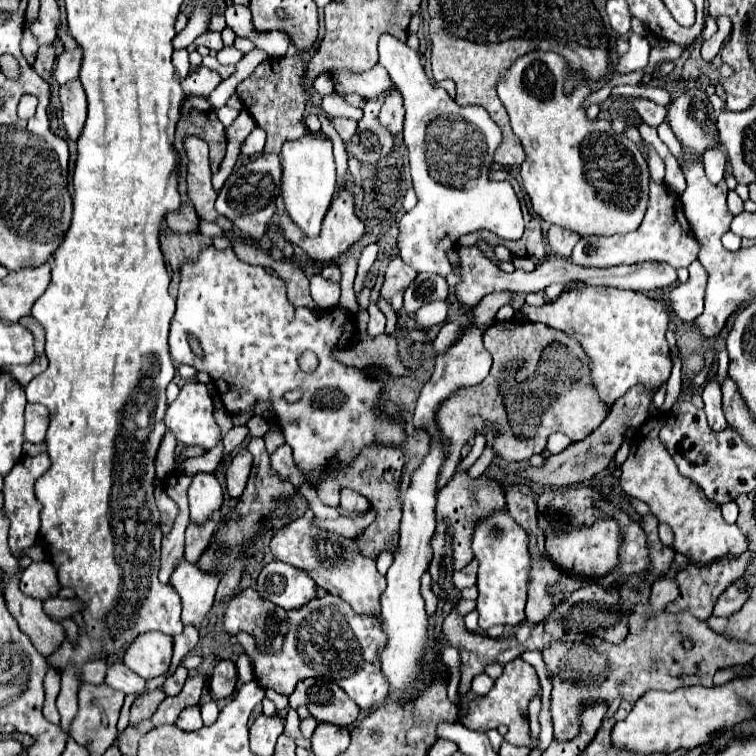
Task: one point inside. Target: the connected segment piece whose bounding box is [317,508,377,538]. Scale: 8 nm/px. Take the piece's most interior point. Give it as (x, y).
(349, 527)

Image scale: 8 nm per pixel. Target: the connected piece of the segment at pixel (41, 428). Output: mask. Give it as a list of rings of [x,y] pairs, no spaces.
[[[27,404],[25,408],[25,440],[31,444],[41,444],[45,440],[49,424],[49,412],[45,406]]]

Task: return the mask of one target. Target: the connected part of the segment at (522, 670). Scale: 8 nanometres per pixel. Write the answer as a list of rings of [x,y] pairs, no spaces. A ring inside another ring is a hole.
[[[515,658],[515,660],[505,664],[503,674],[495,680],[495,686],[491,688],[491,692],[487,696],[475,698],[475,700],[469,702],[469,712],[461,722],[471,730],[491,730],[491,728],[497,728],[497,726],[505,724],[509,728],[509,732],[505,736],[507,742],[511,742],[515,746],[535,748],[537,742],[531,742],[529,726],[527,726],[525,716],[527,716],[527,704],[535,696],[537,690],[539,690],[539,682],[537,682],[535,668],[529,666],[527,662],[523,662],[521,658]]]

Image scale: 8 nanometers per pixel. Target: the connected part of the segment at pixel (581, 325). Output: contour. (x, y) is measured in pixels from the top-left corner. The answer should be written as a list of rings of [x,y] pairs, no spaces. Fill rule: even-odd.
[[[579,282],[575,288],[565,290],[557,300],[547,302],[541,308],[531,308],[525,304],[521,308],[521,314],[525,314],[529,322],[543,322],[551,328],[567,332],[569,336],[581,342],[581,346],[591,358],[591,374],[593,374],[593,384],[599,392],[599,398],[609,406],[613,406],[613,400],[623,396],[631,386],[645,384],[647,388],[657,388],[671,374],[669,344],[665,338],[665,332],[669,328],[669,310],[661,300],[649,298],[645,292],[621,290],[611,286],[587,286]]]

